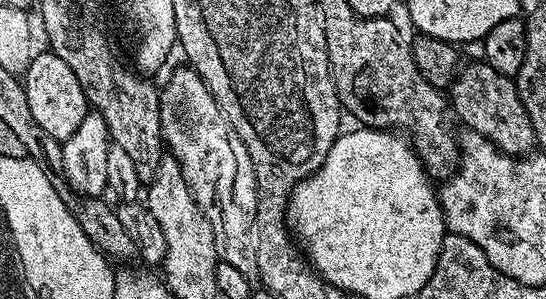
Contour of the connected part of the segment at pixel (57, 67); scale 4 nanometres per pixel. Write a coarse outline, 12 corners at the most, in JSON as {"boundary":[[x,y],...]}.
{"boundary":[[38,51],[23,73],[31,118],[64,142],[91,105],[59,54]]}

